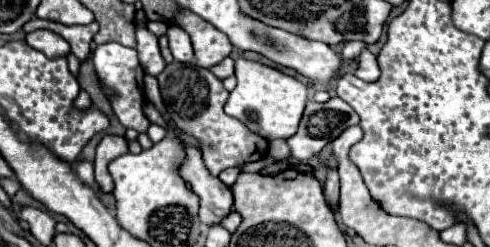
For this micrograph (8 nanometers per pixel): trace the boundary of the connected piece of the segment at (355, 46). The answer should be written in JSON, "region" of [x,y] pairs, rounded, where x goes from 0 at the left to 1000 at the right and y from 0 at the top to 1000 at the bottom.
{"region":[[[718,162],[718,170],[706,170],[702,194],[698,194],[698,235],[731,235],[739,202],[747,202],[751,186],[743,170],[731,170],[731,162]]]}

